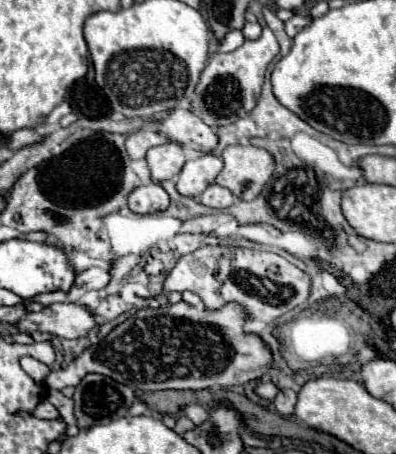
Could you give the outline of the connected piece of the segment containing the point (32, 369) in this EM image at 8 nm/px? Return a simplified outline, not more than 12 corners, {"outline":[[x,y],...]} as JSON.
{"outline":[[22,357],[20,365],[32,379],[44,383],[50,367],[34,357]]}

